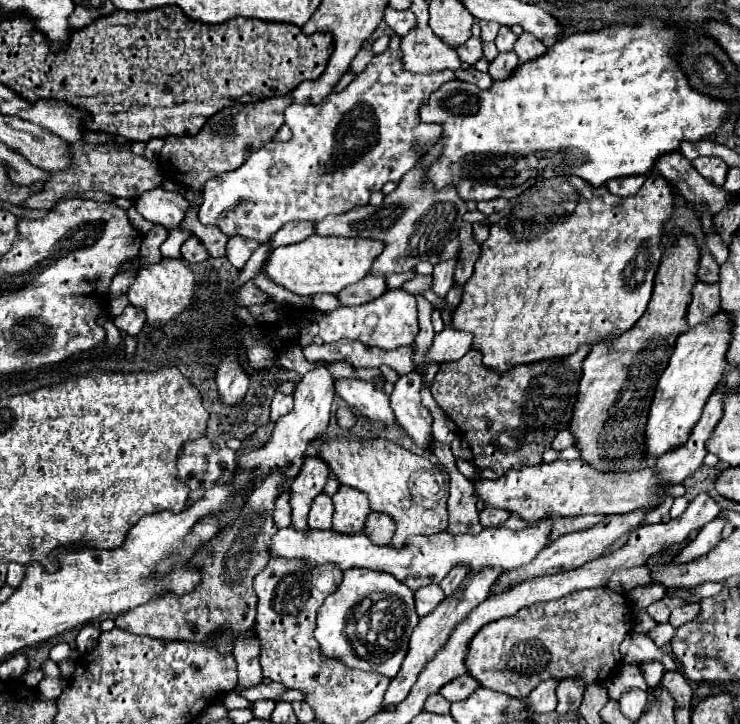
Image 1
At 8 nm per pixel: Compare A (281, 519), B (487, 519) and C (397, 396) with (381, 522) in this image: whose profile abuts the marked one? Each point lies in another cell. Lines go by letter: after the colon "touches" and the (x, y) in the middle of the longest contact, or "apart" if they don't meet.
A: apart
B: apart
C: apart

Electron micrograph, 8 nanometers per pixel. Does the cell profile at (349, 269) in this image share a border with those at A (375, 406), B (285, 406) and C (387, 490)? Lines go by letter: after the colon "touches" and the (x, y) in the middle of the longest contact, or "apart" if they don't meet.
A: apart
B: apart
C: apart

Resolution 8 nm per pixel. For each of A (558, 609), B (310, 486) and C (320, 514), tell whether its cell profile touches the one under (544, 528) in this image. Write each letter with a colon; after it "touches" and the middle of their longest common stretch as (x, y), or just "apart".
A: apart
B: touches (299, 530)
C: touches (320, 529)

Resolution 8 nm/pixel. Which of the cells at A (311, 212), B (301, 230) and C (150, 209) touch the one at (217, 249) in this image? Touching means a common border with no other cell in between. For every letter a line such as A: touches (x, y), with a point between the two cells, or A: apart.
A: touches (211, 224)
B: apart
C: touches (185, 216)

